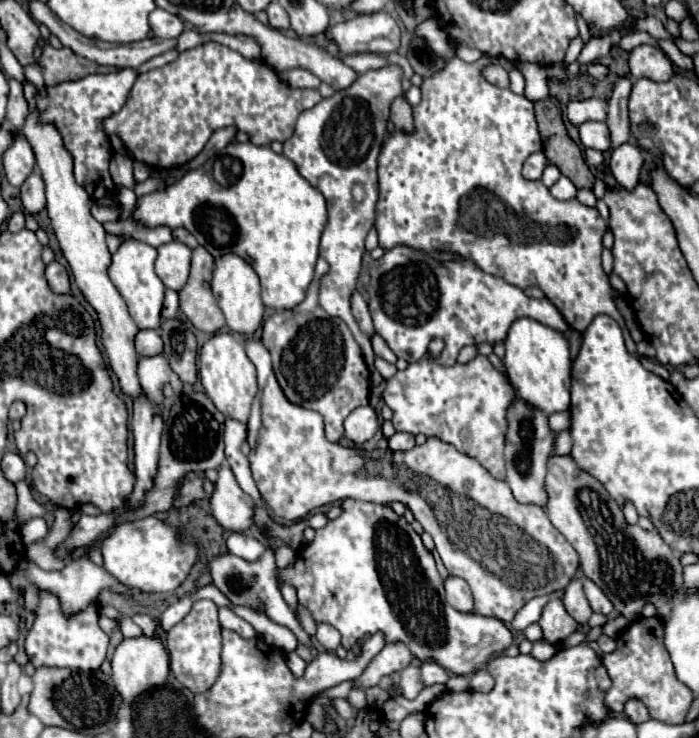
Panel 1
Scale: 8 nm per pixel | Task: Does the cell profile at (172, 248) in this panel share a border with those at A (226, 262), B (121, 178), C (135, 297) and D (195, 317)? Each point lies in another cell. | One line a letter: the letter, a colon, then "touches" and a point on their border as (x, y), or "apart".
A: apart
B: apart
C: touches (155, 270)
D: touches (188, 273)

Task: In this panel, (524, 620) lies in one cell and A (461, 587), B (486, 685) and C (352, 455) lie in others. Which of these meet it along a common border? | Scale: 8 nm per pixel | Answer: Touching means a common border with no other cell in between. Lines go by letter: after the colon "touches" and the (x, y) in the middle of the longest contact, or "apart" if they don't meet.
A: apart
B: apart
C: touches (535, 597)

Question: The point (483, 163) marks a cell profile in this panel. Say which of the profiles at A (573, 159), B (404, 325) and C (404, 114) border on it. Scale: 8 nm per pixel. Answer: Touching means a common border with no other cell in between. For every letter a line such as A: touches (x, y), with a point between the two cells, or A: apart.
A: touches (537, 127)
B: touches (493, 274)
C: touches (413, 124)

